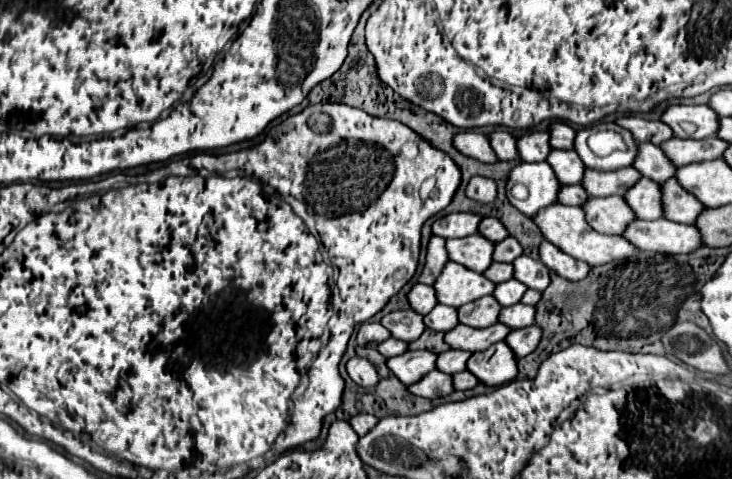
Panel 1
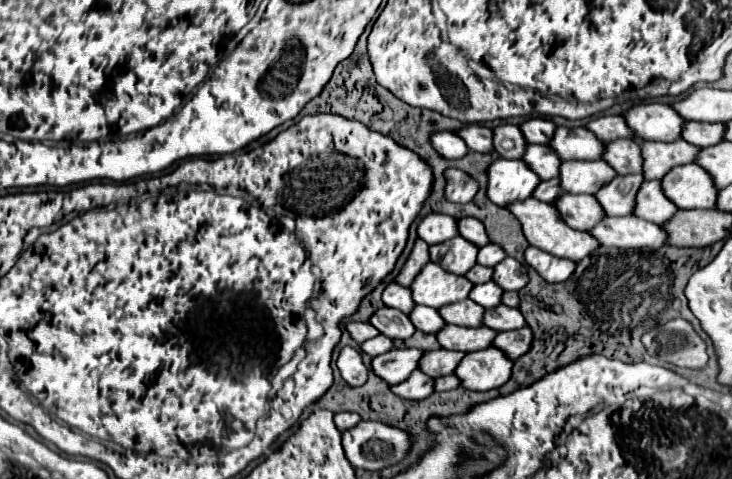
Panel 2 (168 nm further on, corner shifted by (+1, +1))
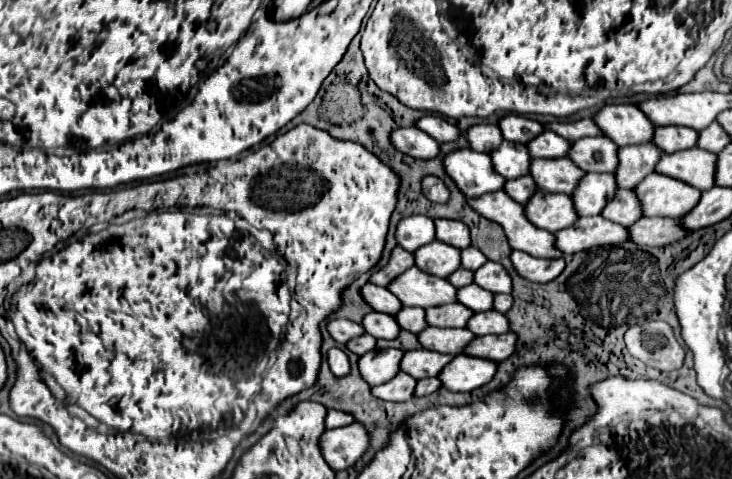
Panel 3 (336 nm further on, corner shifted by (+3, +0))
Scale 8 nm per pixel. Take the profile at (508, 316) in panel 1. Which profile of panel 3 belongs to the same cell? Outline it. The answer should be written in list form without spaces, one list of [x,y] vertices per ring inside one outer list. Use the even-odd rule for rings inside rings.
[[[492,309],[492,311],[484,311],[484,313],[474,313],[472,319],[468,321],[470,331],[474,331],[476,335],[488,335],[488,333],[508,333],[510,331],[510,321],[504,313]]]

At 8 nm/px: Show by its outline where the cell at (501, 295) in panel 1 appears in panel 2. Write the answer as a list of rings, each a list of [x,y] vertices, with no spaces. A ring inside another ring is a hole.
[[[484,282],[484,284],[474,286],[474,290],[470,290],[468,298],[474,300],[474,302],[478,302],[480,306],[484,306],[488,310],[488,308],[494,308],[494,306],[500,304],[502,292],[504,290],[500,290],[500,286],[496,286],[494,282]]]

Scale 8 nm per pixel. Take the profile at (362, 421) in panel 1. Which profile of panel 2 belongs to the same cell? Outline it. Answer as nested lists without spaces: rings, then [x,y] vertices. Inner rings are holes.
[[[338,412],[338,414],[334,414],[334,424],[340,430],[348,430],[348,428],[356,426],[358,422],[360,422],[360,416],[356,412]]]

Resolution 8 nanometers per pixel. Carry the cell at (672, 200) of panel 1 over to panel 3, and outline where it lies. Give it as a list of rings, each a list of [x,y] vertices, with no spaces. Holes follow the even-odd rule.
[[[634,189],[616,191],[616,199],[612,199],[612,203],[608,203],[608,207],[604,207],[602,217],[610,219],[614,223],[626,225],[626,227],[634,225],[642,217],[640,199],[636,197],[636,191]]]

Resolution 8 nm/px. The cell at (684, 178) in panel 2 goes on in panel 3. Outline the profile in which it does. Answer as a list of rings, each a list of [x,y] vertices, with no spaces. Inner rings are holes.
[[[652,173],[648,175],[648,179],[644,179],[644,183],[638,183],[636,195],[642,203],[642,211],[646,217],[658,215],[682,219],[696,207],[702,191],[680,179]]]

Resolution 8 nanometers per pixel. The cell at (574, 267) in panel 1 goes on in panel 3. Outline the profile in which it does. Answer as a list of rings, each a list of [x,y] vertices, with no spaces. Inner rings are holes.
[[[512,251],[510,259],[512,259],[516,271],[534,283],[548,283],[548,281],[556,279],[566,267],[564,259],[538,259],[524,251]]]

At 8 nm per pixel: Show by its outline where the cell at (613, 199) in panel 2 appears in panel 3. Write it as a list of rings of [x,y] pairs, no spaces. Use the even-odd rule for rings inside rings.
[[[588,173],[584,183],[576,187],[572,193],[572,199],[576,203],[576,211],[580,211],[580,217],[602,213],[602,209],[608,205],[608,201],[616,195],[618,183],[614,175],[602,175],[602,173]]]

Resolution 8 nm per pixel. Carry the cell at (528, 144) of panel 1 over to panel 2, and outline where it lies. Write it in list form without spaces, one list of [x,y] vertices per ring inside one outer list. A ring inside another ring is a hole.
[[[500,124],[494,128],[494,152],[500,158],[518,160],[518,158],[522,158],[524,148],[526,148],[526,140],[518,126]]]

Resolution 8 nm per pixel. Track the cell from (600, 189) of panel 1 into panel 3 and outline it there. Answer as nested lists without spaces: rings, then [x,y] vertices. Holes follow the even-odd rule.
[[[534,159],[532,177],[542,191],[572,195],[578,183],[586,177],[586,171],[576,167],[570,159]]]

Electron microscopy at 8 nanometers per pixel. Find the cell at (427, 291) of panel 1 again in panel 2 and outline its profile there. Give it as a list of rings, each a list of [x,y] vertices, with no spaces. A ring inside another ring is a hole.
[[[388,284],[382,292],[382,302],[388,306],[388,308],[396,308],[404,314],[410,314],[410,310],[414,308],[414,302],[412,302],[412,294],[408,288],[402,288],[398,284]]]

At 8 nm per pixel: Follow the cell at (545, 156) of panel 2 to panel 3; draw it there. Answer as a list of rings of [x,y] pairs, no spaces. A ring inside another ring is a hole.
[[[504,141],[498,151],[492,151],[492,163],[496,171],[500,171],[500,175],[504,175],[506,179],[518,179],[530,175],[532,157],[526,145]]]

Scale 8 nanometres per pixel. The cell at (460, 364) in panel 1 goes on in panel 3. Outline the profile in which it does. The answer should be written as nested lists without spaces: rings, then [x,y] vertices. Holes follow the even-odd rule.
[[[428,349],[406,351],[402,361],[402,371],[412,375],[414,379],[422,377],[438,377],[440,371],[454,359],[454,355],[444,355]]]

